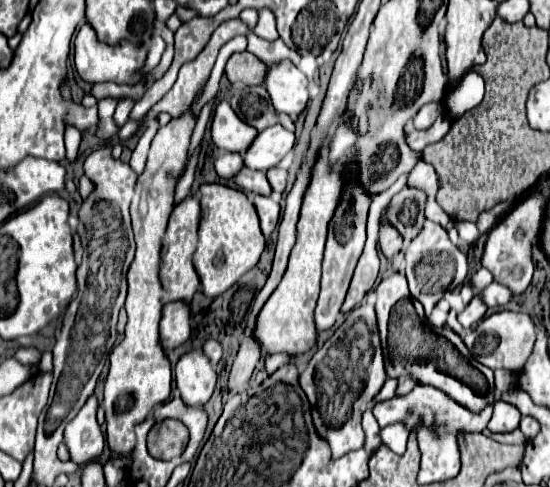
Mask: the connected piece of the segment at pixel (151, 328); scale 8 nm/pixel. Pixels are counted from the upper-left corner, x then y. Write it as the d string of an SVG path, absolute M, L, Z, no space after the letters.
M189 111L179 119L171 119L165 127L159 127L151 143L147 167L143 175L139 175L135 197L131 203L137 253L127 273L129 293L125 309L129 321L125 327L123 341L109 355L109 375L105 379L103 399L107 417L107 445L113 453L119 455L129 455L133 451L135 437L127 437L127 433L131 433L135 425L143 423L149 411L157 403L167 401L171 393L171 363L165 357L163 347L159 345L159 317L163 309L159 287L159 249L169 215L173 211L173 191L177 185L177 177L187 161L187 147L193 127L195 119Z

